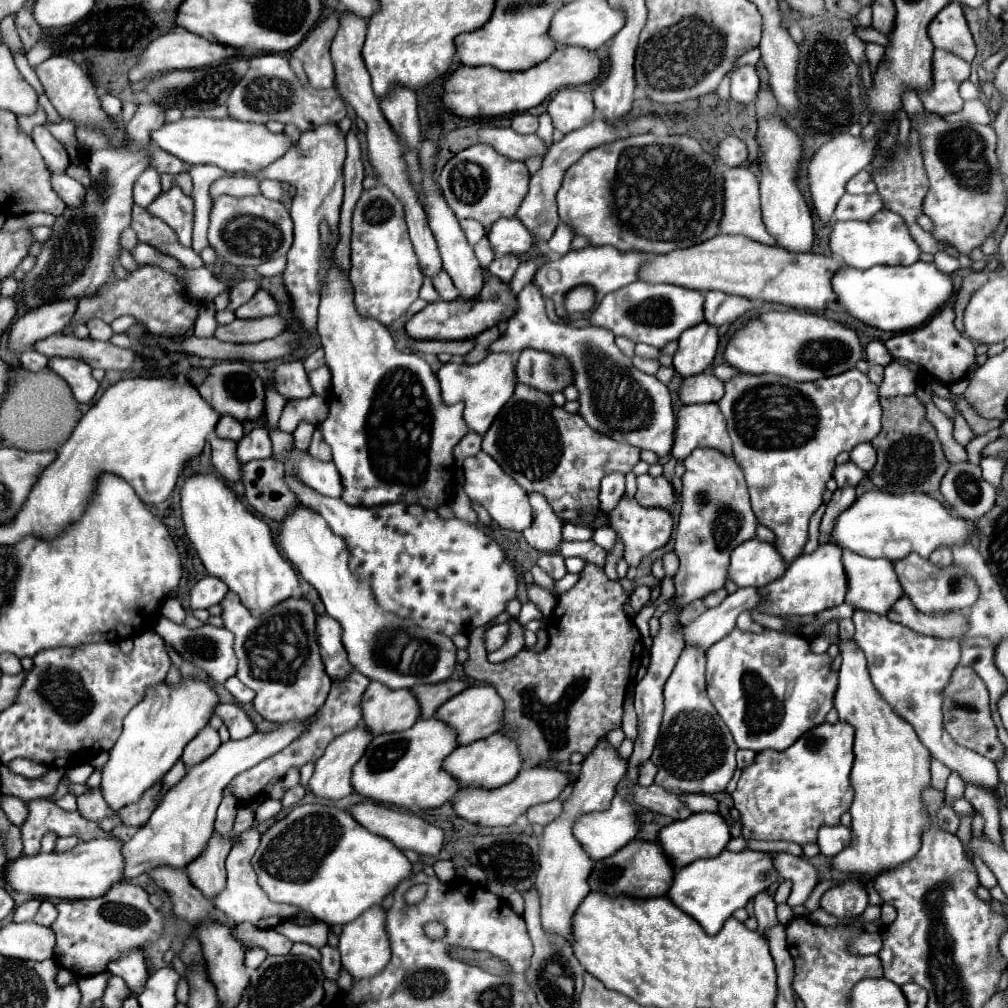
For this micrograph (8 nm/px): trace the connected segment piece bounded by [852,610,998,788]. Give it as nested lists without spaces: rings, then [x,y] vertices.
[[[856,610],[852,622],[856,626],[854,642],[866,656],[872,684],[892,710],[914,726],[922,744],[932,752],[932,758],[944,762],[950,770],[956,770],[966,784],[996,788],[996,764],[964,746],[958,746],[942,726],[942,690],[960,662],[960,644],[956,638],[918,634],[902,624],[890,622],[886,616],[866,610]]]

